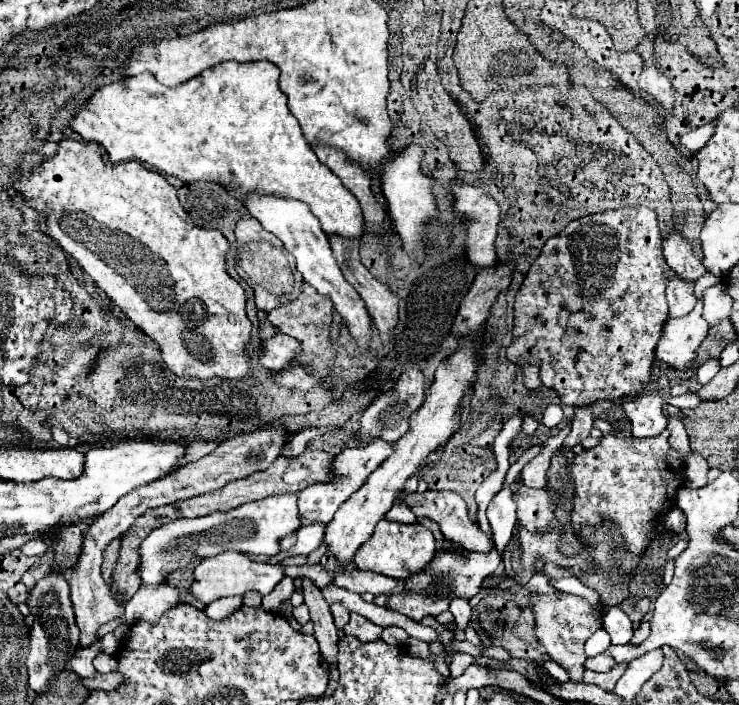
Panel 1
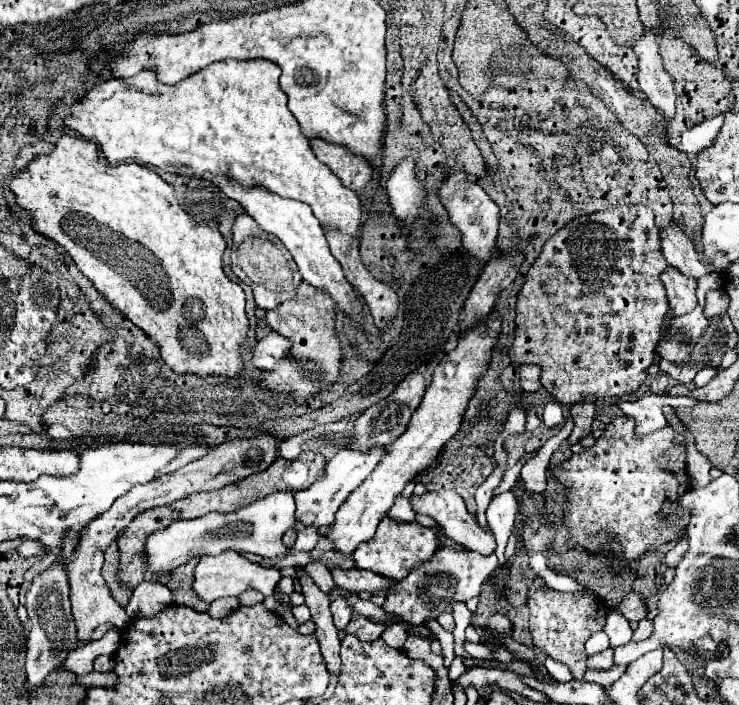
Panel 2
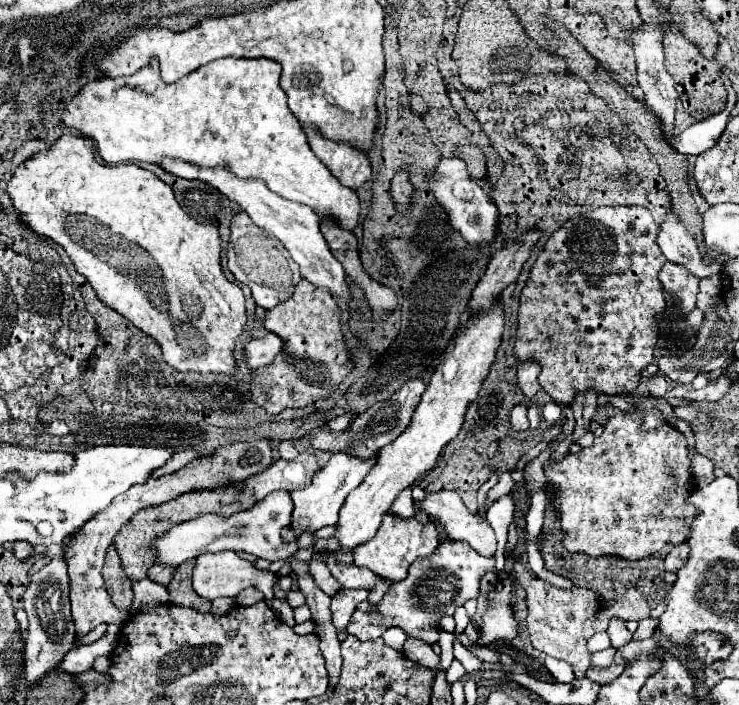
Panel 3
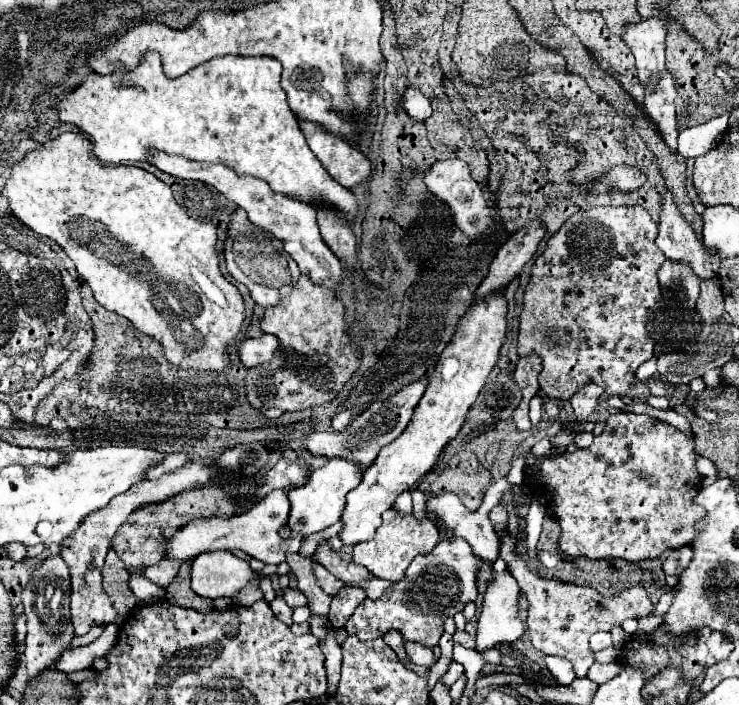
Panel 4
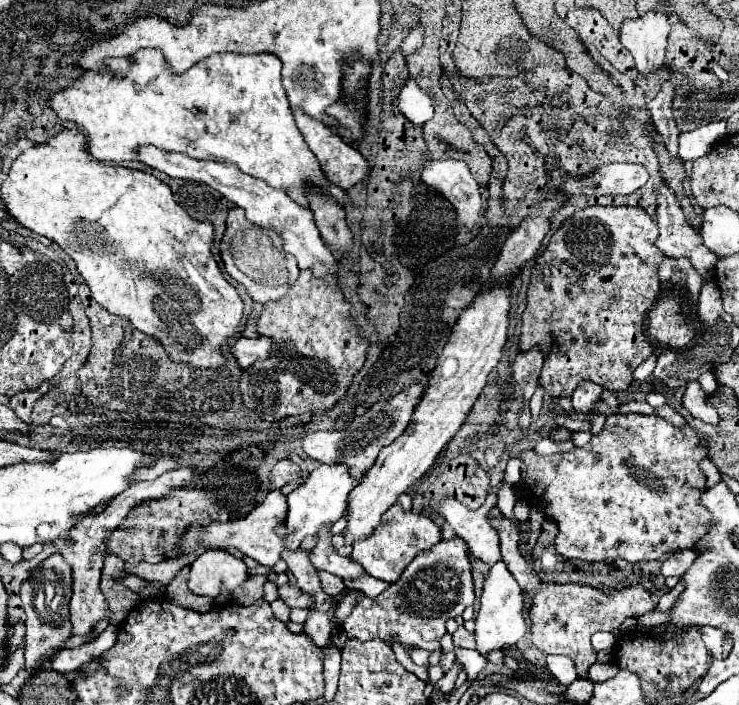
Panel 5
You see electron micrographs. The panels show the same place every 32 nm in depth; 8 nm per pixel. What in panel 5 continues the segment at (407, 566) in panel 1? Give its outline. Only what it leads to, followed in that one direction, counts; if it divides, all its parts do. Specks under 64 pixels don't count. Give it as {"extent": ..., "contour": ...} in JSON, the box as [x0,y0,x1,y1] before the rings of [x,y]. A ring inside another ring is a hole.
{"extent":[352,504,442,582],"contour":[[[394,504],[392,508],[388,508],[388,512],[384,512],[382,522],[376,528],[374,536],[354,544],[352,560],[358,562],[370,576],[378,580],[386,580],[386,582],[396,582],[418,552],[430,550],[440,540],[442,540],[442,532],[428,516],[406,512],[398,504]]]}

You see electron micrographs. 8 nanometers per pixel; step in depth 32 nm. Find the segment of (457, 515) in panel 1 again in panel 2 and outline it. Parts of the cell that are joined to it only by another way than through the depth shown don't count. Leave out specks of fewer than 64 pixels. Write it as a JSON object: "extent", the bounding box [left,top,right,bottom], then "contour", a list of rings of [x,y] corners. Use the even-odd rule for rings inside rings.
{"extent":[410,490,496,554],"contour":[[[440,490],[440,492],[424,492],[422,496],[412,496],[410,498],[410,504],[414,508],[416,514],[426,514],[430,518],[434,518],[440,526],[440,530],[444,532],[446,538],[450,538],[452,542],[468,548],[468,550],[474,550],[474,552],[480,552],[480,554],[492,554],[494,548],[496,548],[496,542],[494,542],[494,536],[490,530],[484,530],[476,518],[472,518],[466,510],[466,504],[464,500],[454,492],[454,490]]]}

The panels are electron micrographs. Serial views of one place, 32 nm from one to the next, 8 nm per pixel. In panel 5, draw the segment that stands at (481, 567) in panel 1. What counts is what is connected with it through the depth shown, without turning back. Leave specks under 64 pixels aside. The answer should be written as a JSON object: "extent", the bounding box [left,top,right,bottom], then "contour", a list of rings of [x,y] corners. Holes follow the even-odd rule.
{"extent":[342,540,476,652],"contour":[[[440,540],[432,550],[420,552],[420,556],[416,556],[408,564],[402,578],[390,584],[376,600],[364,596],[354,606],[352,614],[342,622],[342,630],[346,632],[348,638],[358,638],[361,641],[380,638],[384,642],[388,642],[390,638],[398,638],[404,648],[418,646],[418,648],[434,652],[440,648],[440,638],[446,634],[444,622],[448,618],[462,614],[466,606],[474,604],[474,598],[476,594],[474,594],[474,582],[472,582],[472,558],[470,558],[468,544],[464,540]]]}

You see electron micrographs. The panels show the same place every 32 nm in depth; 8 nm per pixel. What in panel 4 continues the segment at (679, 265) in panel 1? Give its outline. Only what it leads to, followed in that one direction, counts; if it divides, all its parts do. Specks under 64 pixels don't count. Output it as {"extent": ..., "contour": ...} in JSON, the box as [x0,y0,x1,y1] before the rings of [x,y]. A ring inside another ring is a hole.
{"extent":[656,192,720,278],"contour":[[[666,192],[664,212],[658,228],[660,234],[656,238],[656,244],[668,260],[684,260],[698,278],[712,278],[718,274],[720,260],[716,260],[716,256],[708,256],[708,250],[702,246],[688,222],[684,222],[682,214],[676,210],[670,192]]]}

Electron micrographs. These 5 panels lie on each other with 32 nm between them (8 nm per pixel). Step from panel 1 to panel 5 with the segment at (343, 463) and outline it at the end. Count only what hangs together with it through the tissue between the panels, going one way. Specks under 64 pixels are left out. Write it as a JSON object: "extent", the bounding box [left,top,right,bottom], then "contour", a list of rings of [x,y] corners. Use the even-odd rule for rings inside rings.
{"extent":[284,464,356,550],"contour":[[[322,464],[316,470],[312,470],[308,480],[304,480],[304,484],[300,484],[296,490],[288,494],[290,510],[288,510],[288,520],[286,520],[286,530],[288,530],[288,536],[284,538],[286,544],[294,546],[292,550],[298,550],[300,542],[306,536],[318,534],[322,526],[338,522],[344,516],[346,498],[354,486],[356,486],[356,480],[350,474],[348,464]]]}

